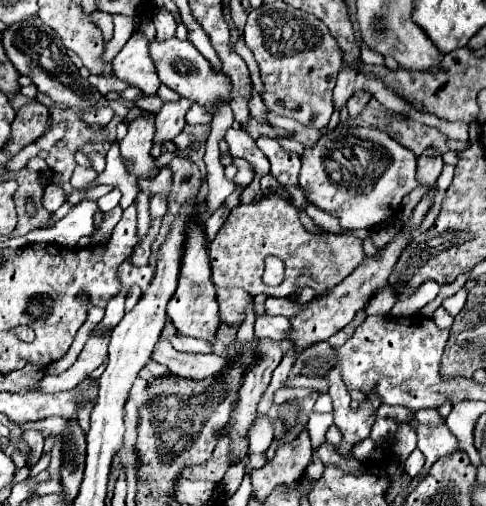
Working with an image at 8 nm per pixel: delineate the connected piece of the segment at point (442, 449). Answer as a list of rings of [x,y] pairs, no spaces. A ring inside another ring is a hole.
[[[418,426],[416,428],[416,436],[418,436],[418,448],[424,452],[426,456],[426,466],[424,470],[418,474],[418,478],[412,480],[412,486],[410,490],[418,484],[420,476],[424,476],[428,472],[428,468],[442,456],[448,456],[448,454],[454,454],[460,450],[460,444],[458,444],[458,438],[448,430],[448,426],[436,426],[436,428],[430,428],[430,426]]]

